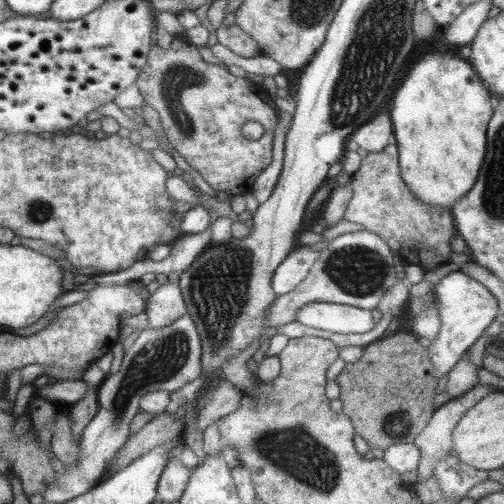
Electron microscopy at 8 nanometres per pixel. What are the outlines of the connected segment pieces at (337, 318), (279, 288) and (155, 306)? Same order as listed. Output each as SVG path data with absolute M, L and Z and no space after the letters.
M308 303L298 309L294 322L340 334L362 334L374 328L372 311L332 303Z
M310 245L299 246L291 251L280 266L276 267L272 277L272 290L277 296L295 290L308 276L312 265L321 255L321 251L310 248Z
M174 282L160 285L154 294L148 295L145 305L145 313L149 318L148 329L162 328L187 313L180 286Z

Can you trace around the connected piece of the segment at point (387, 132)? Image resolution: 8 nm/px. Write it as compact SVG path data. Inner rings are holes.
M378 114L350 136L360 148L372 152L384 150L394 139L394 125L389 114Z

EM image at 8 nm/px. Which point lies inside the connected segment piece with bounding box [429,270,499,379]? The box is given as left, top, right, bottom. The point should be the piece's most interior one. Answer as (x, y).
(466, 308)

